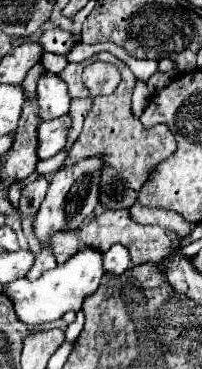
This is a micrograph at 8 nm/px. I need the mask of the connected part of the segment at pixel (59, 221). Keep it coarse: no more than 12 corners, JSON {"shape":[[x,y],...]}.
{"shape":[[102,156],[62,166],[34,232],[42,252],[26,274],[56,268],[50,232],[76,230],[100,200]]}

